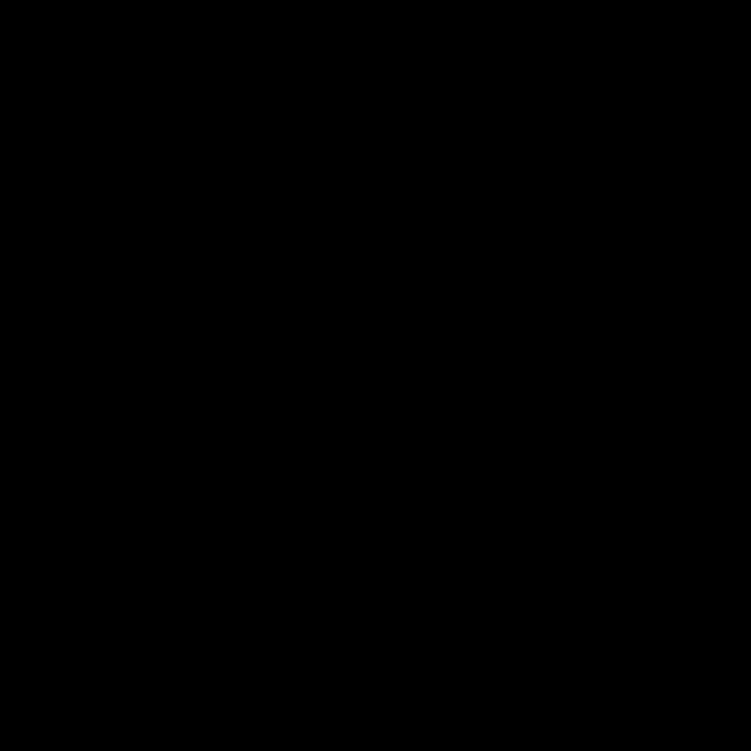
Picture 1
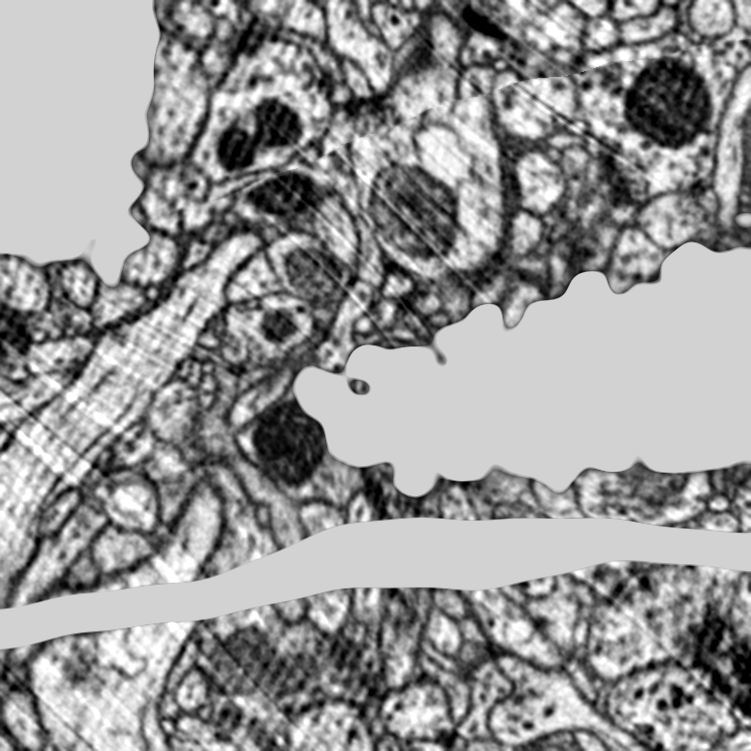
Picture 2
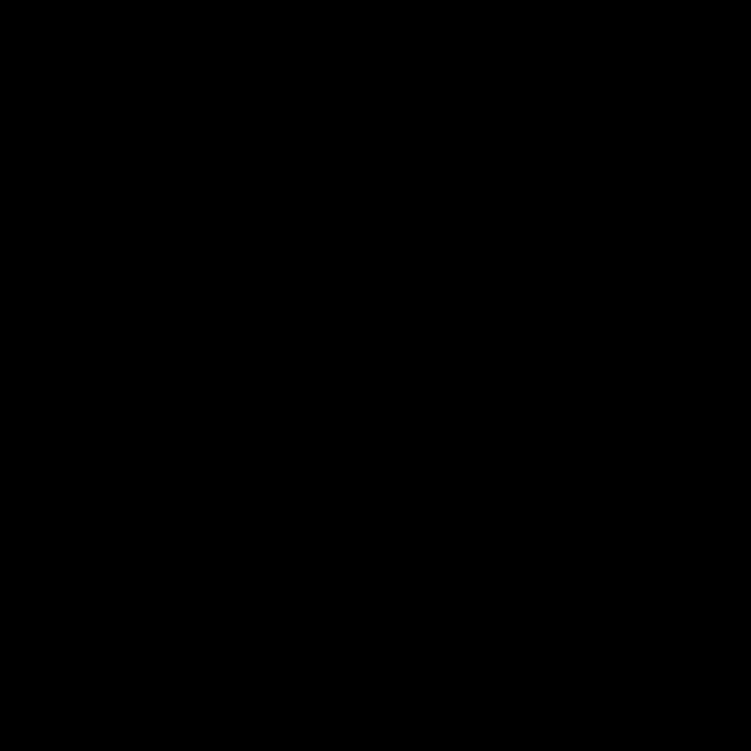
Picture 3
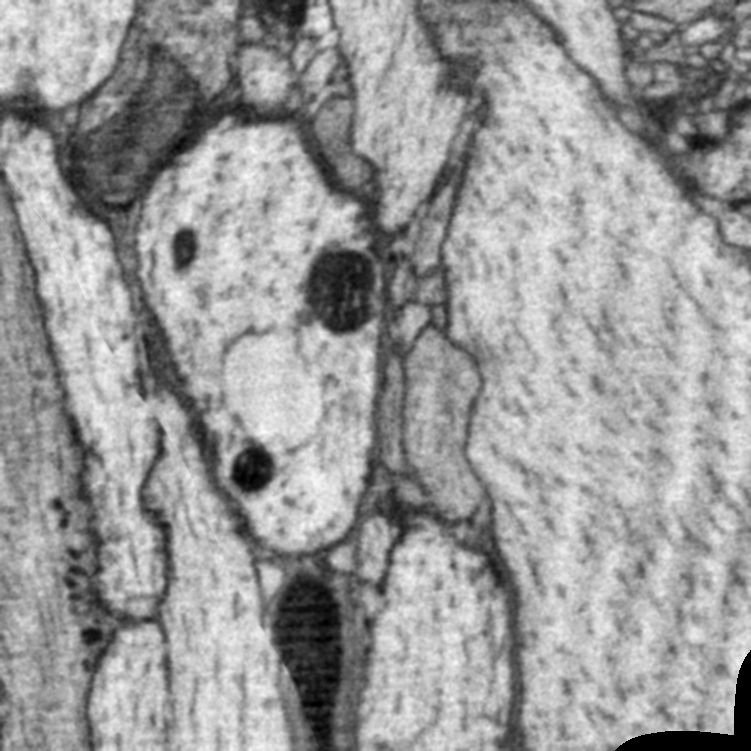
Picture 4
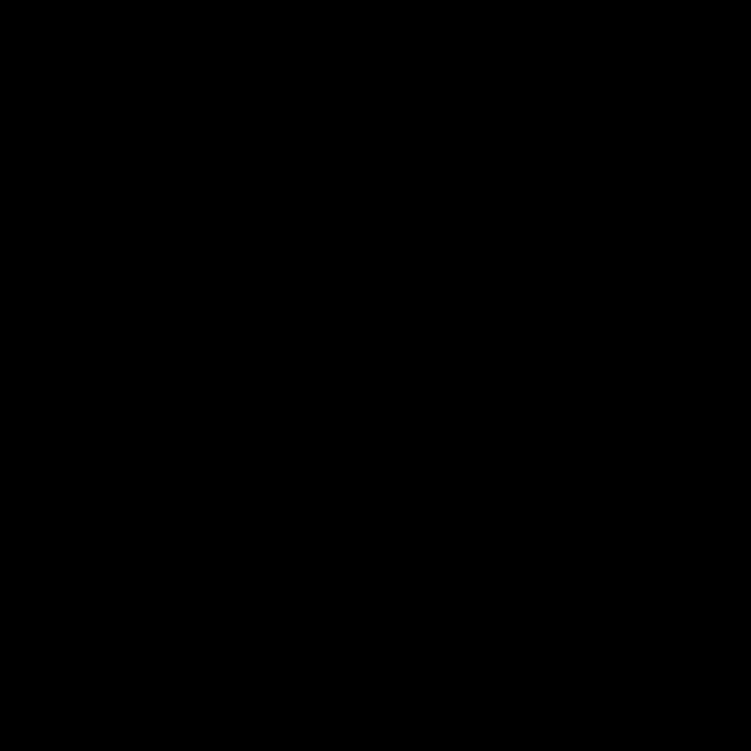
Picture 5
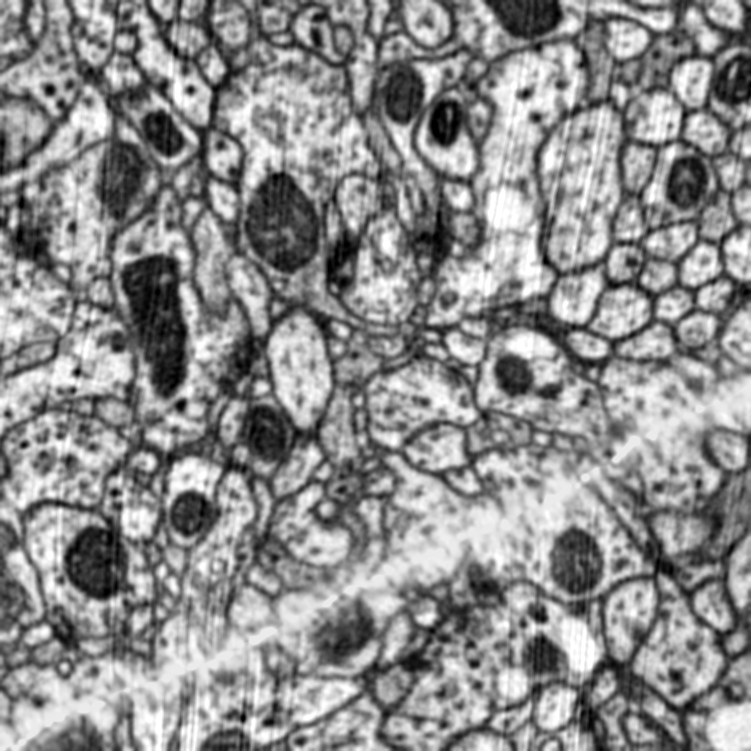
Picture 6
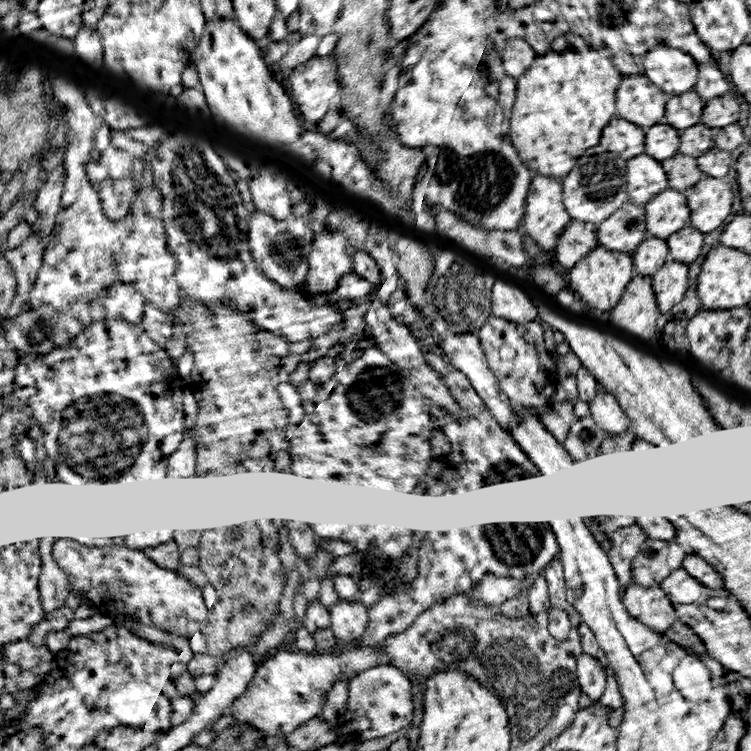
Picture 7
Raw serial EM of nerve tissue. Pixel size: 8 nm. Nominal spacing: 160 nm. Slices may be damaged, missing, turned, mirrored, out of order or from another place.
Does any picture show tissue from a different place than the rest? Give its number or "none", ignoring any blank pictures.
4

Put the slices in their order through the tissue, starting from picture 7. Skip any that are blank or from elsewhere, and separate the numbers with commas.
7, 2, 6

